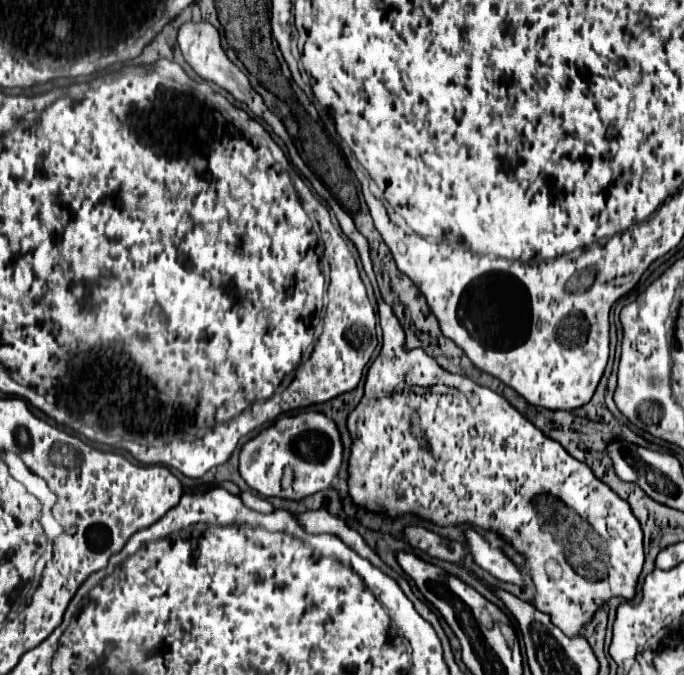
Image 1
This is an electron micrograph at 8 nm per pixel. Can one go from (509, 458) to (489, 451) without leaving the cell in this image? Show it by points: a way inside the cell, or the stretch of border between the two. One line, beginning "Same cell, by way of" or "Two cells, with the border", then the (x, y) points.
Same cell, by way of (502, 458)

